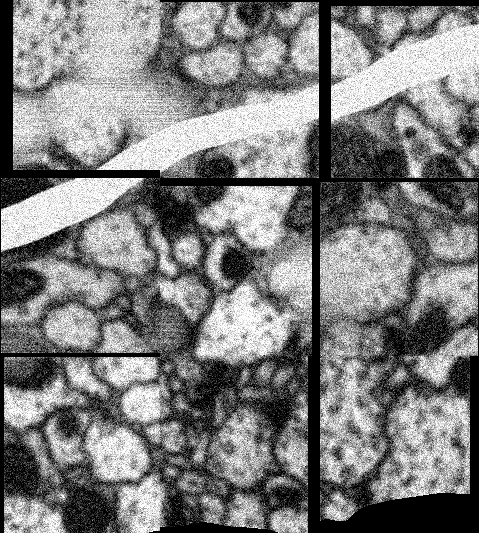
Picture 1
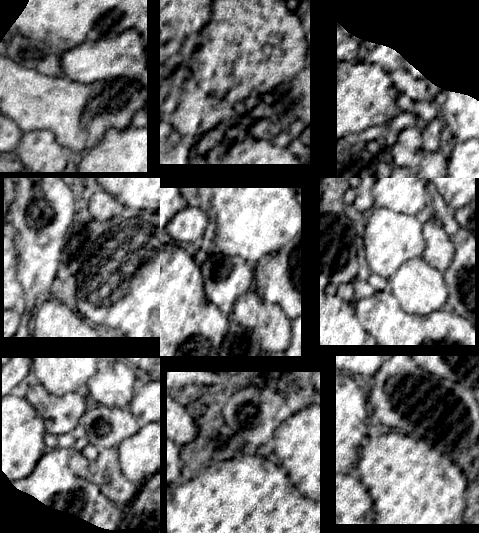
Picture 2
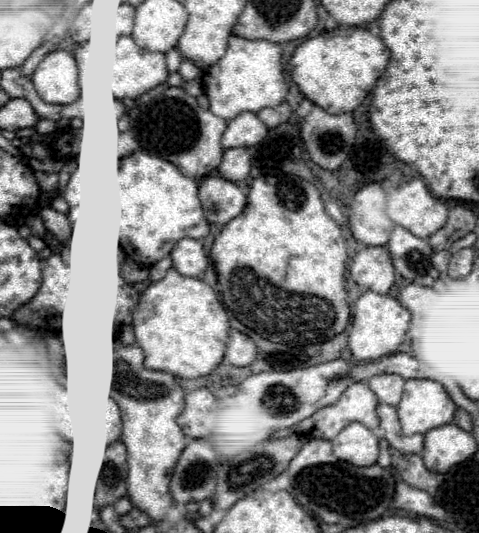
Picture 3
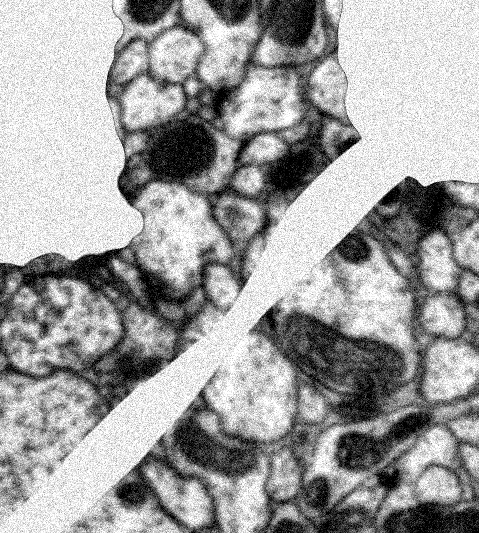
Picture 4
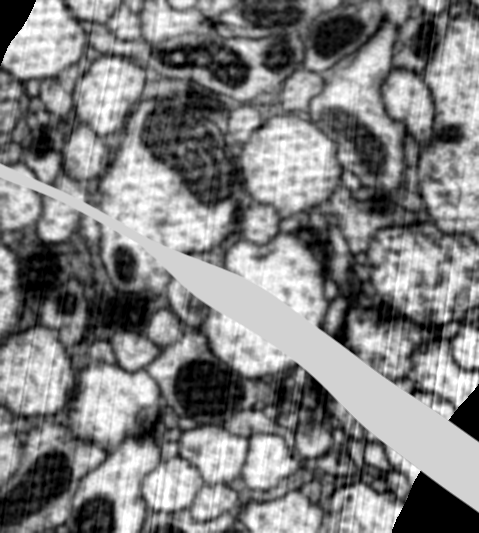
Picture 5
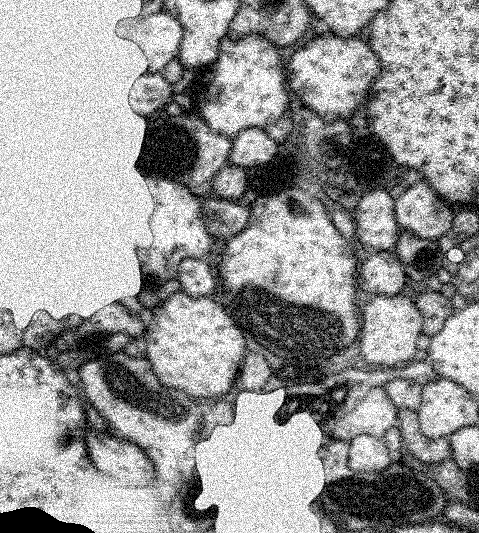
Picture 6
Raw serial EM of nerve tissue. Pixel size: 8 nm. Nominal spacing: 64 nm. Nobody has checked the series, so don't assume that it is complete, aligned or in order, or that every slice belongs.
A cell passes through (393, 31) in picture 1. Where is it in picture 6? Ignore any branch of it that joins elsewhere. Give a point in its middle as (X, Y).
(406, 394)

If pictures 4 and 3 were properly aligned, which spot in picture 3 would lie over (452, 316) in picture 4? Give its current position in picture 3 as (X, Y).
(383, 268)

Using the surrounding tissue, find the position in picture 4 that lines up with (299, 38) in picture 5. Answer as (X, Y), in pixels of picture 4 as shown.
(311, 521)

